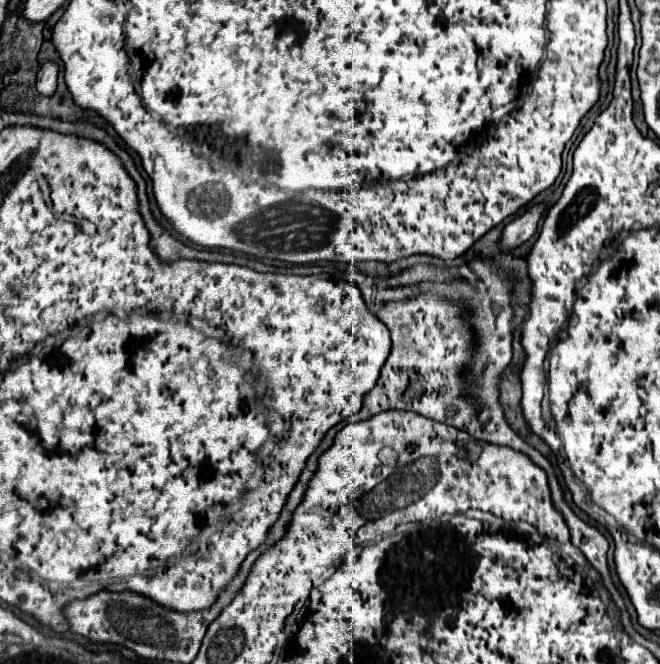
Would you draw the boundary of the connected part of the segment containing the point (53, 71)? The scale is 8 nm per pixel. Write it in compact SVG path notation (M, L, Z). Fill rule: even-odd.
M46 60L46 62L40 66L36 88L38 88L40 94L52 96L52 94L56 92L56 82L58 82L58 64L52 62L52 60Z

